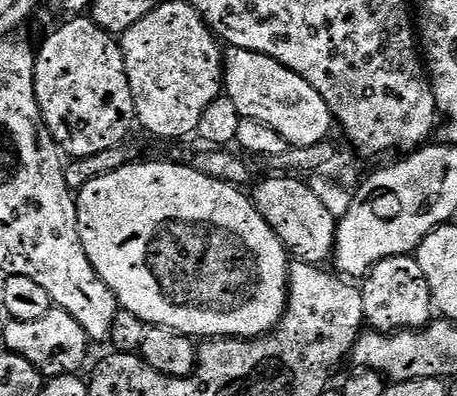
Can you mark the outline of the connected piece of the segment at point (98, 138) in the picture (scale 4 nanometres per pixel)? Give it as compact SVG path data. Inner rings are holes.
M71 17L68 23L63 23L47 40L43 43L43 48L38 48L35 56L35 96L39 111L43 114L43 125L47 128L52 139L64 152L68 151L70 158L81 159L97 154L105 149L113 149L124 142L132 133L131 126L136 126L135 106L133 105L133 93L129 89L129 77L125 73L125 61L123 60L123 49L120 40L114 35L110 35L105 29L101 29L89 17Z

